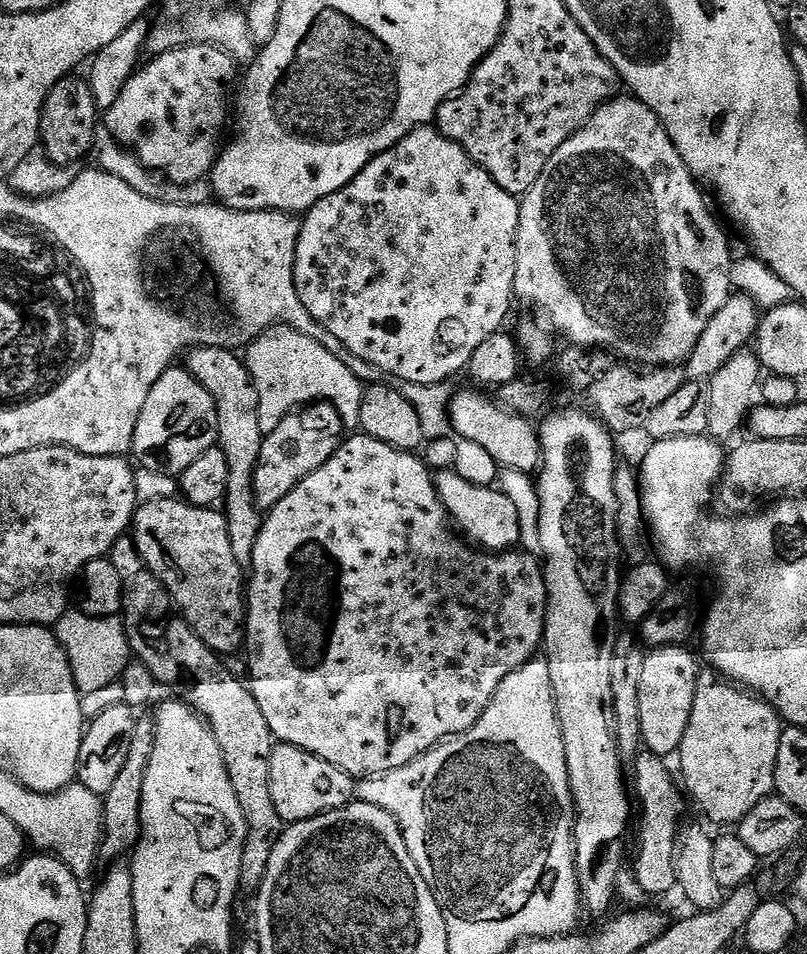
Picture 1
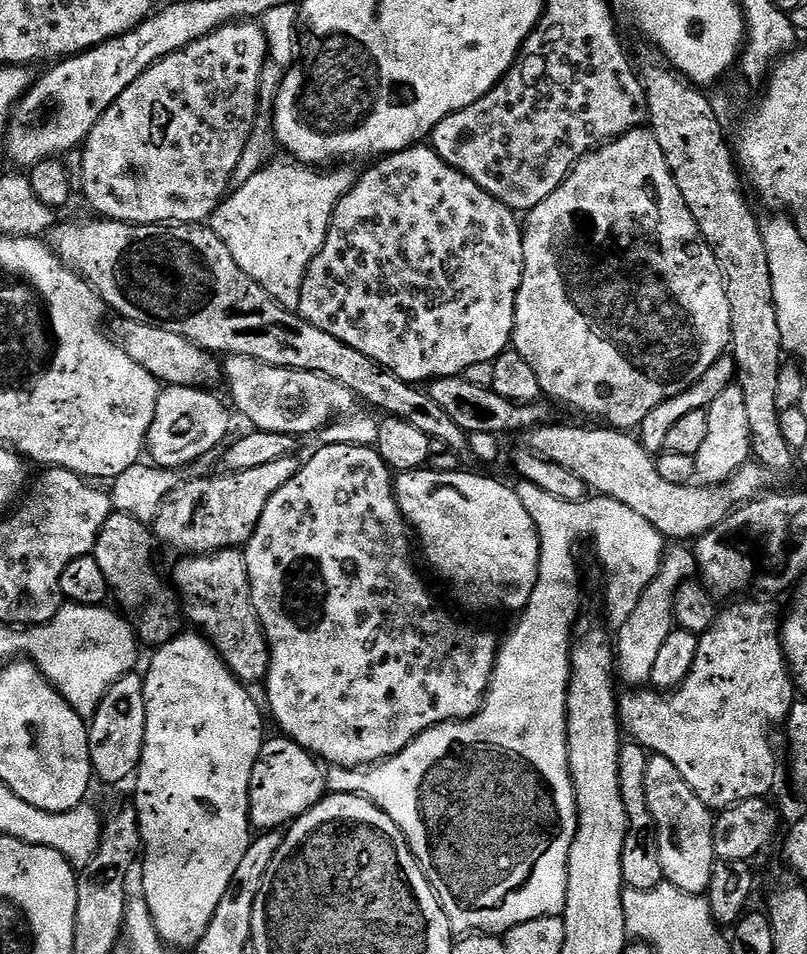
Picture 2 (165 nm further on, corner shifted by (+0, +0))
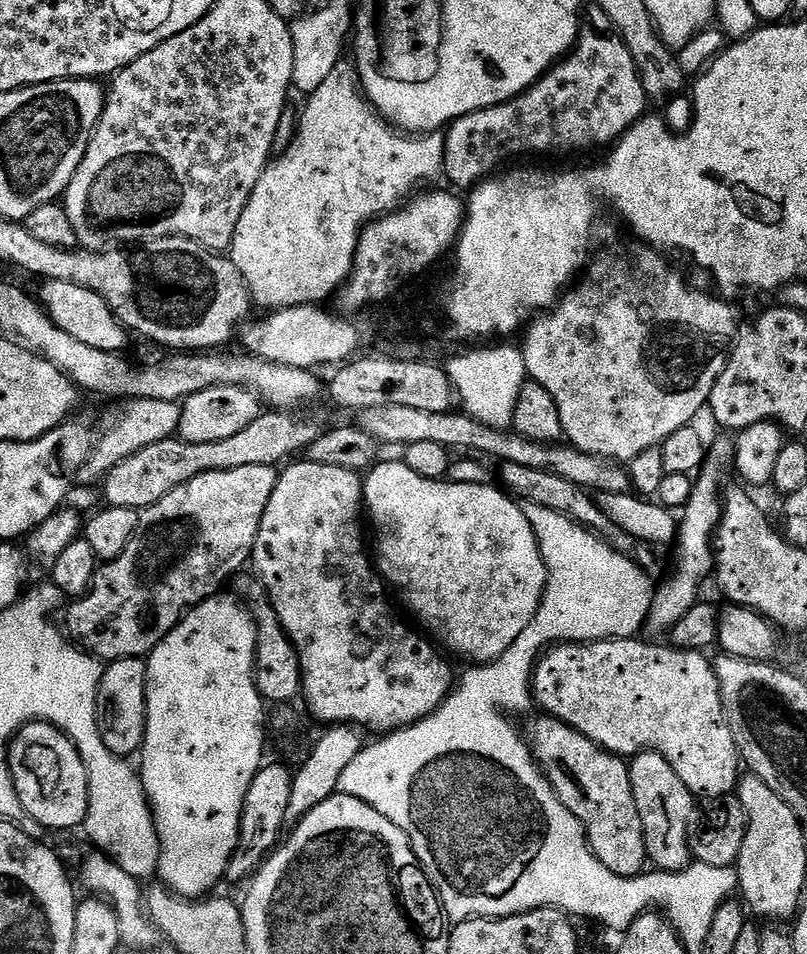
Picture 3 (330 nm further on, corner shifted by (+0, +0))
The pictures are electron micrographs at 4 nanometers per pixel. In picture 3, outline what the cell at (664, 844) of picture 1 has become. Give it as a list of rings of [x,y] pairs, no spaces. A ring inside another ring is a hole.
[[[540,714],[529,726],[528,732],[526,728],[526,739],[532,755],[556,789],[562,806],[580,819],[598,862],[619,876],[634,877],[645,871],[648,851],[638,802],[634,802],[634,786],[628,773],[629,761],[598,746],[586,738],[586,734],[562,723],[558,717],[547,714]]]

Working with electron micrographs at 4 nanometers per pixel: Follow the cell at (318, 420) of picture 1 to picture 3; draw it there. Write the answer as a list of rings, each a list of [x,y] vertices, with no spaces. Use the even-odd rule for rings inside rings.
[[[238,466],[238,470],[207,472],[198,478],[194,478],[190,482],[186,482],[182,486],[178,486],[174,490],[170,490],[170,494],[166,494],[166,498],[162,498],[158,502],[151,504],[150,507],[143,509],[143,511],[140,512],[140,521],[136,527],[136,532],[130,538],[126,550],[122,550],[122,554],[117,560],[109,560],[101,563],[96,569],[96,576],[92,579],[92,587],[89,588],[88,593],[82,598],[73,599],[71,603],[67,605],[67,635],[71,637],[83,651],[95,656],[96,659],[101,662],[125,660],[131,656],[137,658],[147,657],[160,645],[162,638],[166,638],[166,634],[170,634],[170,630],[174,630],[174,626],[178,626],[180,621],[183,620],[192,609],[197,608],[202,601],[209,600],[212,596],[217,595],[217,593],[223,589],[220,587],[222,587],[228,579],[231,581],[233,577],[241,571],[239,568],[242,567],[243,564],[247,565],[249,561],[251,561],[254,542],[258,538],[258,530],[262,526],[262,514],[274,494],[274,486],[276,485],[277,479],[278,472],[273,466]]]

